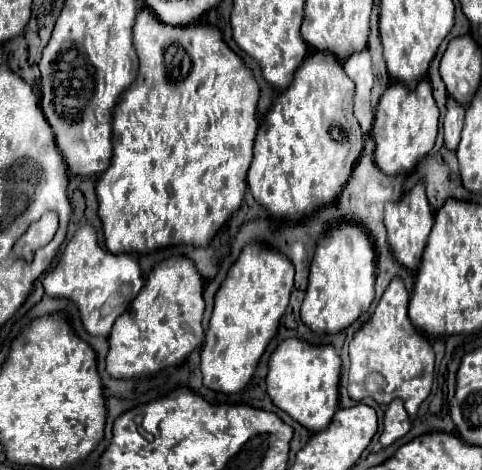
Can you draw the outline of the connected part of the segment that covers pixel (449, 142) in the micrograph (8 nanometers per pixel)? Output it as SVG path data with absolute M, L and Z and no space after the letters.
M448 99L448 111L444 117L444 143L450 151L456 151L462 127L464 127L464 107L454 103L454 99Z

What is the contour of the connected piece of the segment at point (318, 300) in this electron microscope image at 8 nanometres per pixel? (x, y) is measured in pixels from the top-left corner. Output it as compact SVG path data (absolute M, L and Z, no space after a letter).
M342 223L326 233L316 247L310 267L310 283L300 305L300 317L306 327L318 335L334 335L360 319L374 301L376 255L368 233L350 223Z

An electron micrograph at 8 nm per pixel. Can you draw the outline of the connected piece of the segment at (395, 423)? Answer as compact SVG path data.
M392 401L388 405L388 409L386 409L386 415L384 415L384 431L380 435L382 447L388 447L390 443L394 443L396 439L400 439L408 431L410 431L408 413L406 413L402 401Z

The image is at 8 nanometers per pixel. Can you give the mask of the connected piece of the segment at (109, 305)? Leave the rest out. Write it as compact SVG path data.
M84 225L68 241L58 267L48 273L42 283L48 297L70 299L78 305L82 325L90 335L108 337L116 317L128 309L130 301L134 301L138 295L138 289L142 289L144 277L138 261L132 255L114 255L108 249L102 249L96 241L94 227Z

